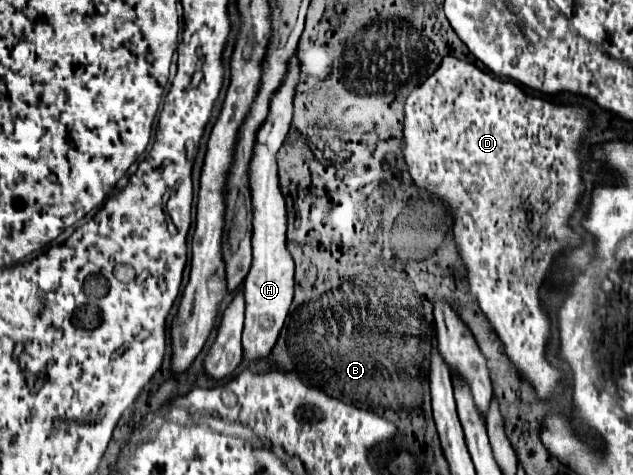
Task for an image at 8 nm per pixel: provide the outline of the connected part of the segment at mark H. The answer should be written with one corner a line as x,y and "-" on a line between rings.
298,54
288,62
288,74
280,84
280,90
272,94
270,112
256,132
254,152
248,166
248,182
252,194
252,266
244,280
244,296
246,296
246,322
242,332
242,356
244,360
260,360
272,352
276,338
284,326
288,316
292,294
294,294
294,262
286,248
286,200
278,182
278,166
276,154
284,144
284,138
290,130
292,114
294,114
294,94
300,76

